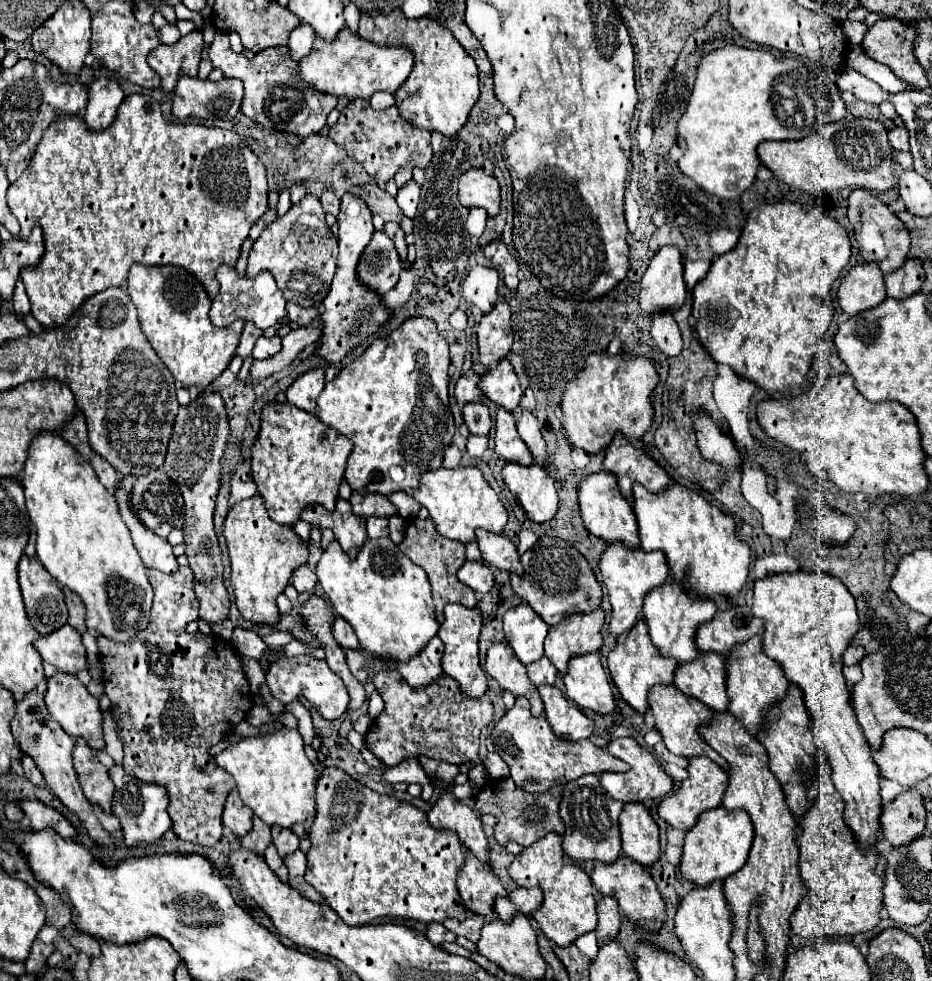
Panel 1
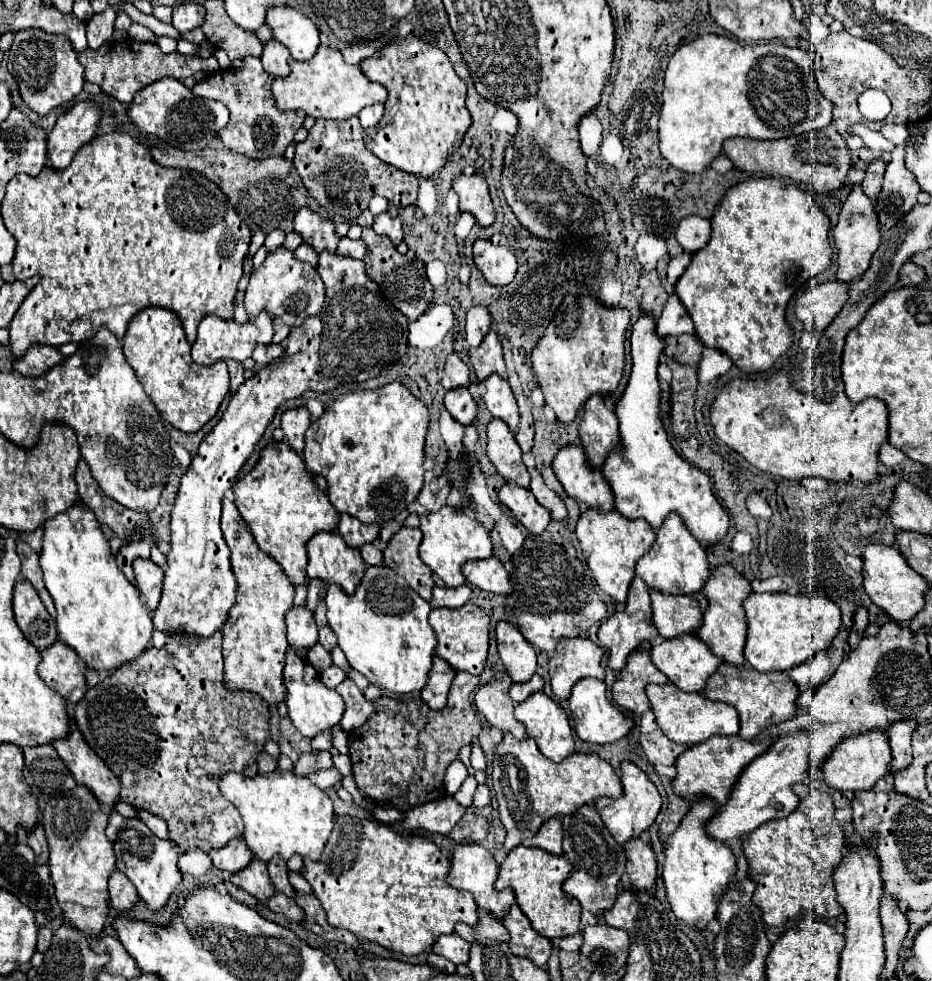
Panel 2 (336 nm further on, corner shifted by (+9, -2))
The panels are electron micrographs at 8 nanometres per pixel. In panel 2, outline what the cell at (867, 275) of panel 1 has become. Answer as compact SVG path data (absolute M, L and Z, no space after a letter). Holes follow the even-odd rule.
M828 281L808 289L796 303L794 315L808 331L824 331L834 315L848 299L848 285L842 281Z

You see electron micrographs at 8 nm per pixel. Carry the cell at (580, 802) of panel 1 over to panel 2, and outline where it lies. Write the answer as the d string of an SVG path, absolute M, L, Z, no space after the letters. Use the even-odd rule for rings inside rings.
M580 807L572 815L560 817L564 823L564 857L574 865L574 873L564 881L564 891L578 899L582 909L602 915L610 909L618 897L620 877L624 873L624 847L614 841L614 837L604 827L598 811L594 807Z

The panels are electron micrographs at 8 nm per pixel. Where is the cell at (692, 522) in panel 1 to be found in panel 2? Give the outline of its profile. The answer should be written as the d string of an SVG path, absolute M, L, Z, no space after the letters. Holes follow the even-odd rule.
M642 315L634 325L632 325L632 335L630 335L630 343L632 343L632 373L630 379L626 383L626 389L622 393L622 397L618 399L614 413L618 417L618 435L620 435L620 443L616 447L614 453L610 453L602 465L602 473L606 477L606 481L612 487L614 493L614 509L620 511L624 517L628 519L646 519L654 529L658 529L662 525L662 521L666 519L668 513L676 511L682 515L686 527L690 529L690 533L694 533L694 537L698 537L698 541L702 545L716 545L722 541L722 537L728 531L728 513L722 509L722 505L716 501L714 493L712 493L712 485L710 485L710 477L706 473L702 473L700 469L692 467L688 461L684 461L672 447L668 433L664 429L662 423L662 415L660 415L660 383L658 383L658 375L656 375L656 367L660 363L660 355L664 349L664 339L660 339L656 335L656 323L654 317L650 315Z

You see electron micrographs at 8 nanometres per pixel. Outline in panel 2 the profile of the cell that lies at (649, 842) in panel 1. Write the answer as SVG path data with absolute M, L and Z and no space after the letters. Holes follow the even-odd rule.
M642 839L626 843L626 871L622 887L630 891L652 891L656 887L656 855Z

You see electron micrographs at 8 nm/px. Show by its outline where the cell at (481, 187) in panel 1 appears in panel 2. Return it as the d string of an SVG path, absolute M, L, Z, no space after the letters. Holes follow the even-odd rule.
M458 175L452 183L454 191L460 197L460 211L470 211L480 227L490 227L496 219L494 205L490 201L488 183L482 175Z

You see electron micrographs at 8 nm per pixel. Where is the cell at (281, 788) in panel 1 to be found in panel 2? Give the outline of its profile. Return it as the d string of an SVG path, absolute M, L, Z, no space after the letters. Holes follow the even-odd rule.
M272 771L256 775L254 779L240 773L226 773L220 779L220 787L222 795L242 815L246 825L244 841L256 859L270 861L270 857L280 855L288 861L300 855L318 861L334 825L332 799L322 789L312 785L306 777L296 777L292 771Z

